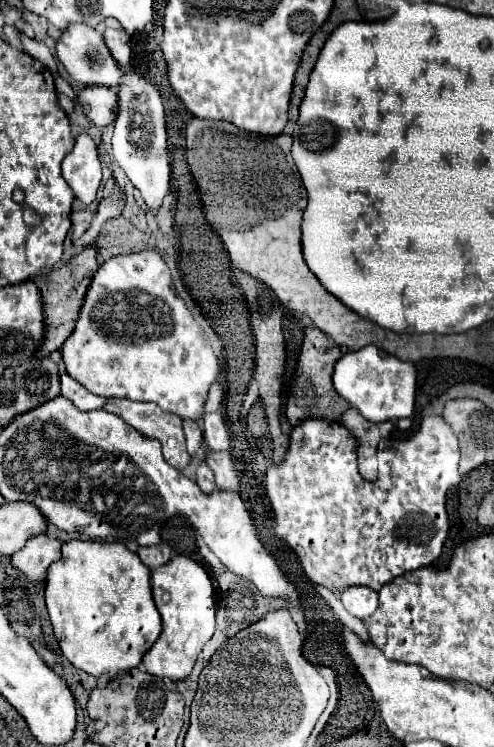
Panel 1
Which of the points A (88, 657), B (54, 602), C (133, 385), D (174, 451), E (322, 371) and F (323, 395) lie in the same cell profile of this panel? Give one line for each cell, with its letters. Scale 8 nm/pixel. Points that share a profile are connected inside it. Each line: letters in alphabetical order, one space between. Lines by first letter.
A B
C
D
E F

